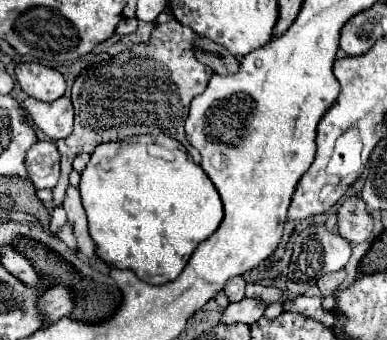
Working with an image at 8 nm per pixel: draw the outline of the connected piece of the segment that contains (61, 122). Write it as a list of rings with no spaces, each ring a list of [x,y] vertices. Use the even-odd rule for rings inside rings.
[[[63,95],[51,103],[43,103],[43,101],[37,101],[33,97],[27,97],[23,107],[27,109],[33,123],[53,141],[65,139],[73,133],[75,111],[73,111],[69,97]]]

